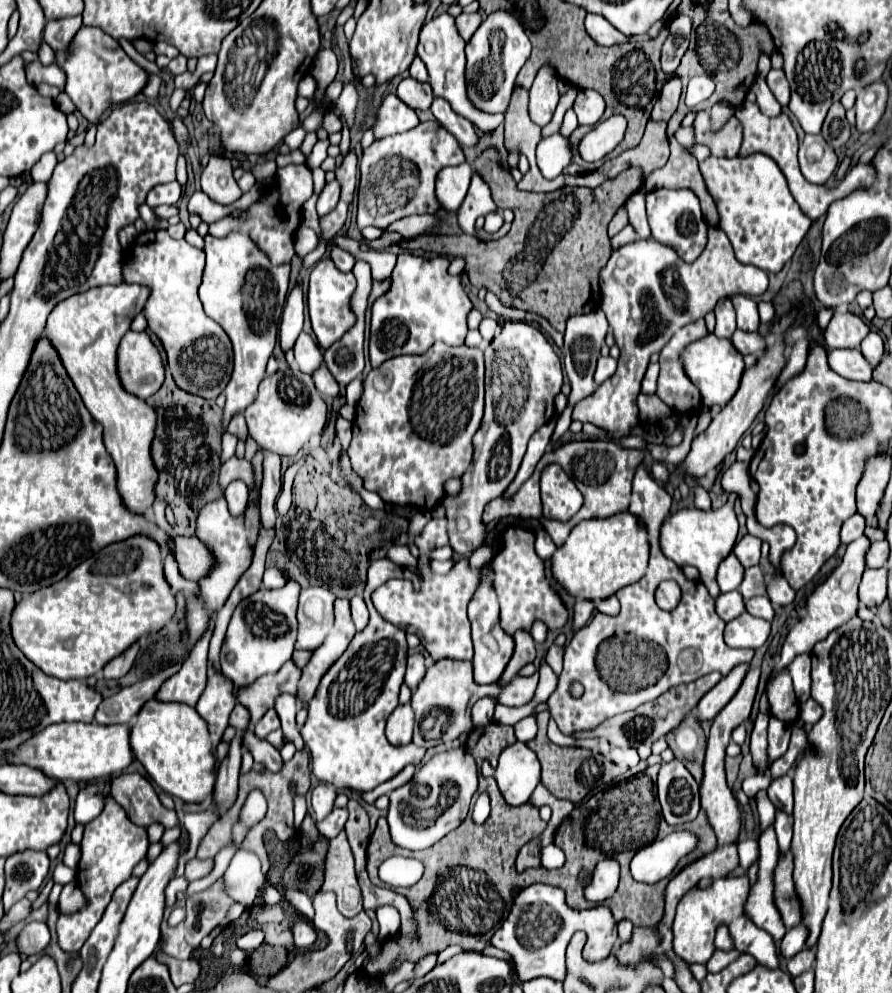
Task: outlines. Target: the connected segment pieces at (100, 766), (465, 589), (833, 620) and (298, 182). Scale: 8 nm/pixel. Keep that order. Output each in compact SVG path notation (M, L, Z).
M56 723L42 733L28 739L18 751L6 751L10 763L24 763L34 769L42 769L46 775L70 781L98 781L124 771L134 763L132 747L128 743L130 725L98 725L98 723Z
M436 517L430 519L424 531L418 537L414 537L414 545L420 551L416 567L416 575L420 579L418 585L414 585L414 581L410 579L386 581L372 593L372 601L386 621L394 623L406 633L418 635L420 643L430 653L432 661L440 659L470 661L474 649L468 625L468 601L472 601L472 593L476 593L476 585L480 585L480 567L472 569L468 557L464 557L448 575L436 575L430 567L432 557L428 557L428 553L446 544L448 544L447 519Z
M864 535L856 541L852 541L846 549L846 555L842 557L842 563L840 567L822 583L814 589L814 593L808 597L808 615L804 619L800 619L788 633L786 641L784 641L784 647L782 647L782 653L780 653L780 659L778 659L778 665L776 669L784 669L788 663L792 663L792 659L800 653L810 653L812 647L822 641L830 631L834 631L836 627L848 623L858 607L860 607L860 599L858 599L858 585L860 585L860 577L862 573L866 571L866 565L864 565L864 553L868 551L868 545L872 541Z
M306 163L302 165L288 165L288 167L280 167L276 171L276 197L278 197L278 205L280 211L272 211L272 199L268 199L268 191L266 197L260 203L254 203L244 217L234 219L234 217L224 217L216 223L210 225L210 233L214 237L224 237L232 231L244 231L248 233L262 251L268 253L268 257L272 259L272 263L288 263L294 255L294 233L300 225L300 207L304 205L304 201L310 199L310 195L314 193L314 183L312 183L312 171Z

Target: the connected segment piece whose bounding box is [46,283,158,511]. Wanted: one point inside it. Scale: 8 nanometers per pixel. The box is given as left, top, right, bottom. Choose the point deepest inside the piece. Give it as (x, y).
(86, 329)

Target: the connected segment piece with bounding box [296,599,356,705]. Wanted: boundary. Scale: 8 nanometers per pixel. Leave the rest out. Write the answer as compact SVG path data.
M336 599L334 603L334 625L326 637L326 641L314 651L310 663L304 667L304 677L298 689L298 703L306 703L314 697L314 691L326 673L326 669L344 653L356 635L356 627L352 625L352 615L348 613L348 599Z

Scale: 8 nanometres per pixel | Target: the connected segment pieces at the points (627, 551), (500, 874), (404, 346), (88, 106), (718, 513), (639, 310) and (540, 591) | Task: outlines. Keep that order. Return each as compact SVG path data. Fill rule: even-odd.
M624 511L576 525L566 543L554 553L552 573L570 595L600 601L614 595L618 589L640 581L648 571L648 557L648 531L644 523L636 515Z
M479 771L478 779L478 790L472 798L470 810L466 819L462 821L462 825L460 825L458 829L454 829L450 835L446 835L444 839L440 839L436 845L432 845L430 849L426 849L426 851L406 851L406 849L400 849L398 845L392 845L392 837L390 837L390 829L388 829L386 819L384 819L384 817L378 819L378 827L376 827L376 831L372 833L370 845L368 845L368 875L370 875L370 881L372 881L374 885L378 885L378 887L388 887L386 883L380 881L380 877L378 877L378 867L380 867L382 861L386 861L390 855L402 855L402 857L420 859L420 861L424 863L424 867L426 867L426 873L424 873L422 879L420 879L420 887L406 887L406 889L400 889L400 887L398 887L398 889L394 889L394 891L398 891L398 893L404 893L410 901L414 901L416 913L418 913L418 925L420 925L420 939L408 943L408 939L404 939L402 935L396 935L396 937L392 937L392 939L384 941L384 945L382 945L382 955L380 955L376 961L368 963L366 969L364 969L364 971L368 973L368 977L382 977L382 975L388 971L388 967L396 965L396 963L402 961L402 959L418 961L418 959L422 959L422 957L426 957L426 955L430 955L430 953L440 953L440 951L446 949L448 945L460 945L464 951L482 951L482 949L490 943L492 933L496 933L496 929L500 929L502 921L508 917L508 913L510 913L510 909L512 909L512 905L514 905L514 897L516 897L516 893L518 893L518 889L520 889L520 885L516 885L516 873L518 873L516 867L514 867L516 855L518 855L518 851L524 847L524 843L528 843L528 841L532 841L534 837L538 837L540 833L544 833L546 821L540 819L538 809L532 807L530 803L524 803L524 805L520 805L520 807L508 807L506 801L502 799L498 787L496 787L494 777L484 777ZM481 793L488 793L488 795L490 795L492 811L490 811L490 817L486 819L484 825L474 825L471 820L471 813L475 800ZM438 875L440 875L440 879L444 877L444 881L448 881L448 897L444 897L444 901L438 901L438 909L440 909L440 905L442 905L442 907L446 907L446 911L452 911L452 919L464 919L464 921L472 919L472 921L474 921L472 933L444 929L444 925L440 925L440 923L442 923L440 915L430 915L432 909L434 909L434 905L432 905L432 901L428 903L428 899L432 897L432 893L436 893Z
M400 253L390 277L390 289L372 305L370 331L370 363L380 367L398 355L422 355L436 341L446 345L462 345L466 337L466 315L472 309L468 295L460 285L460 277L448 275L448 257L424 259Z
M82 25L72 45L64 53L56 53L56 65L66 73L66 95L78 111L96 125L106 109L130 101L146 85L148 73L140 69L122 49L122 45L98 27Z
M730 499L720 509L700 511L700 509L680 509L662 527L660 545L666 557L670 557L678 567L694 565L700 571L700 581L706 585L712 597L720 595L716 585L716 569L724 557L728 557L736 545L738 519L734 513L734 499Z
M710 227L710 229L708 229L708 245L706 245L704 253L702 253L694 263L690 263L690 265L684 263L684 261L676 255L676 251L672 251L670 247L664 247L664 245L658 243L658 241L634 241L634 243L630 243L630 245L624 245L622 249L618 249L618 251L612 253L610 261L608 261L606 267L602 269L602 273L600 273L600 289L602 289L602 305L600 305L600 307L602 307L602 311L606 313L608 323L610 323L612 333L614 333L614 339L616 339L616 345L620 347L618 369L616 369L616 373L614 373L608 381L604 381L600 387L596 387L596 391L594 391L590 397L582 399L582 401L574 407L572 419L574 419L574 421L582 421L582 423L592 423L592 425L596 425L596 427L602 427L602 429L606 429L606 431L612 435L612 439L614 439L614 437L624 437L624 435L628 435L628 431L638 423L636 397L638 397L638 393L640 393L640 383L642 383L642 377L644 377L644 373L646 373L646 367L648 367L650 355L652 355L652 353L660 353L662 347L672 339L672 335L674 335L680 327L684 327L684 325L688 325L688 323L692 323L692 321L696 321L696 319L704 317L708 311L714 309L714 305L716 305L722 297L732 297L732 295L738 295L738 293L742 293L742 295L762 295L762 293L768 289L768 273L762 271L762 269L756 269L754 265L744 265L744 263L736 261L734 249L732 249L732 245L730 245L726 233L724 233L722 229L714 229L714 227Z
M506 527L500 535L498 553L490 561L490 569L494 573L494 589L500 599L500 627L508 635L514 635L520 629L530 631L534 621L544 621L550 631L558 631L570 621L570 611L552 585L544 561L536 555L534 541L534 533L522 527Z

